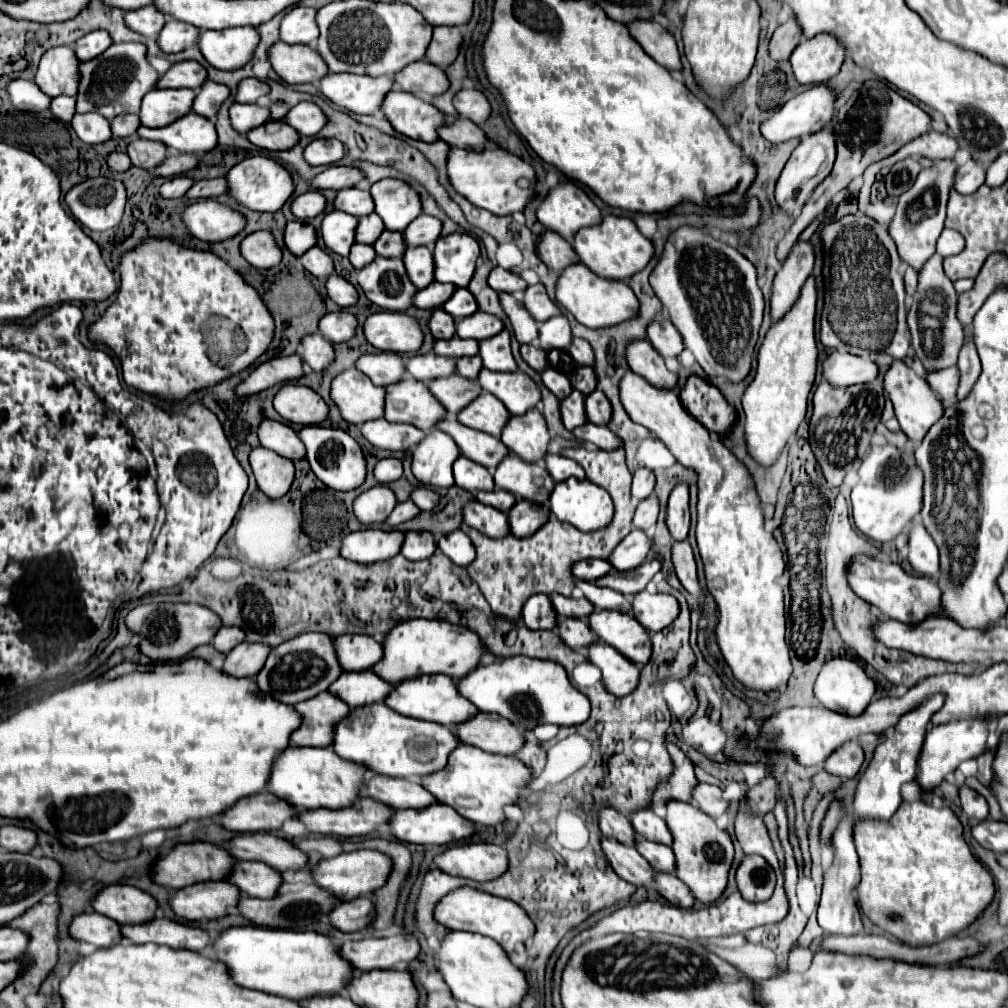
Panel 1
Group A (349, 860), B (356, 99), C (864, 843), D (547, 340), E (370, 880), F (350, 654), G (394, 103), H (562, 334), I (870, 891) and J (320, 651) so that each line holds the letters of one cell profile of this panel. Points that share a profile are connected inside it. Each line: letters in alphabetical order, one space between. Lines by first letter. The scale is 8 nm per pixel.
A E
B
C I
D H
F
G
J

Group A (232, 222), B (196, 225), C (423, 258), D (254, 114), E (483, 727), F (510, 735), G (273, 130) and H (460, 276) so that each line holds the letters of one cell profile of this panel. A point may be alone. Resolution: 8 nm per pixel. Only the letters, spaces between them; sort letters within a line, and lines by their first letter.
A B
C
D
E F
G
H

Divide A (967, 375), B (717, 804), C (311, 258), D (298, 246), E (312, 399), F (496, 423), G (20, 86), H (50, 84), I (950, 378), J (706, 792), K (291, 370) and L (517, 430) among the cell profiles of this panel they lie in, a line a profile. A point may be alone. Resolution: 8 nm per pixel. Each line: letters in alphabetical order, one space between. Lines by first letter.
A
B J
C
D
E
F
G
H
I
K
L

